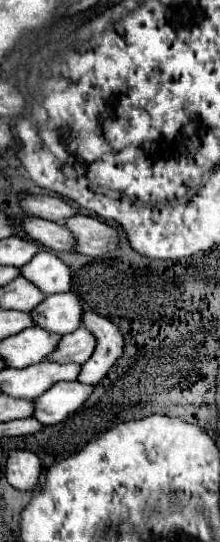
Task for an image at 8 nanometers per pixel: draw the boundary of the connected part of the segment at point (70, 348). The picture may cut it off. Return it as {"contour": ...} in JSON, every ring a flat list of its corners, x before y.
{"contour":[[79,327,77,331,63,335,63,339,59,341,59,351,51,355,51,361,83,365,95,351,95,345,97,345,95,335,87,327]]}

